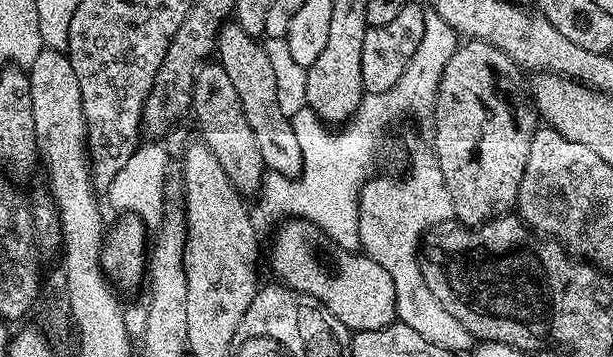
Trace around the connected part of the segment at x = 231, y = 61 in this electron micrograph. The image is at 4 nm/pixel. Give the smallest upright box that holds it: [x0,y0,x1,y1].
[217,21,302,177]

